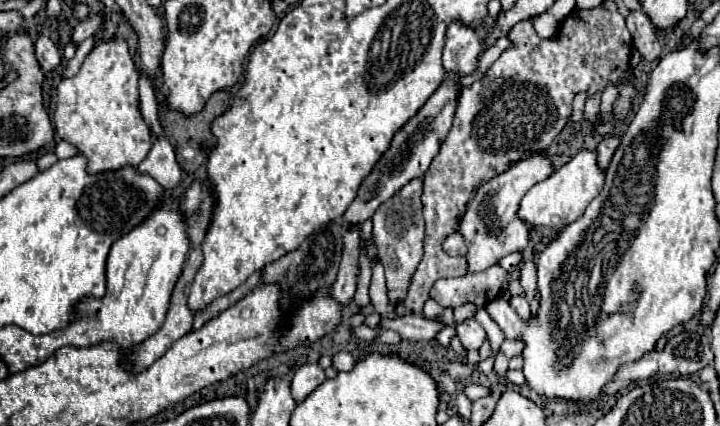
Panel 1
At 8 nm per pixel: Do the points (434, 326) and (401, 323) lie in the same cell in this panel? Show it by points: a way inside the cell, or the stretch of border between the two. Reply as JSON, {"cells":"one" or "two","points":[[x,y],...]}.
{"cells":"one","points":[[424,323]]}

